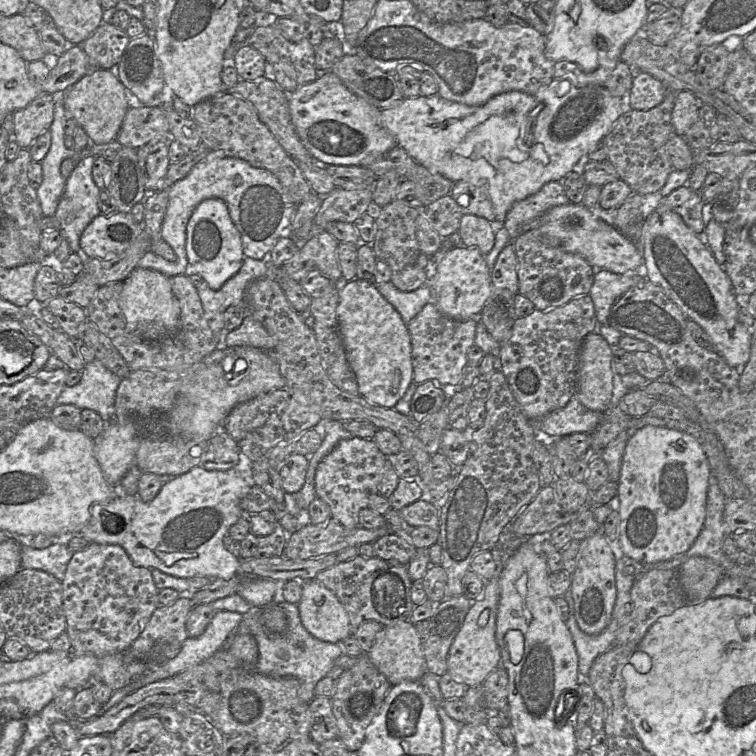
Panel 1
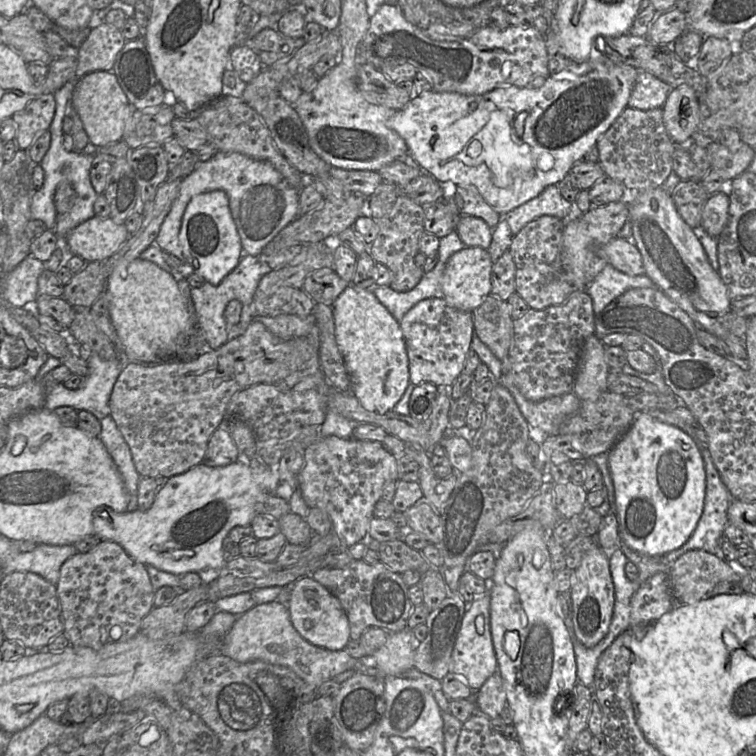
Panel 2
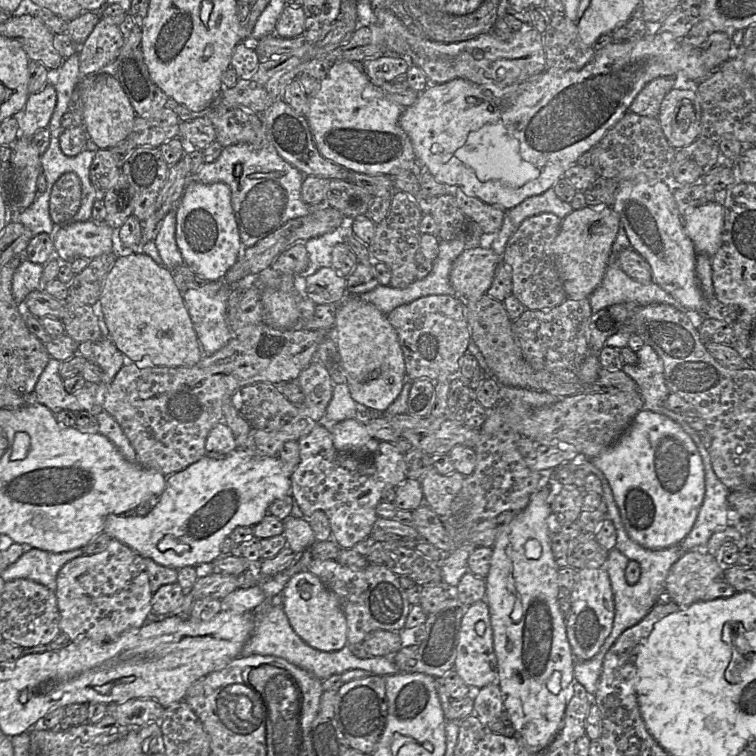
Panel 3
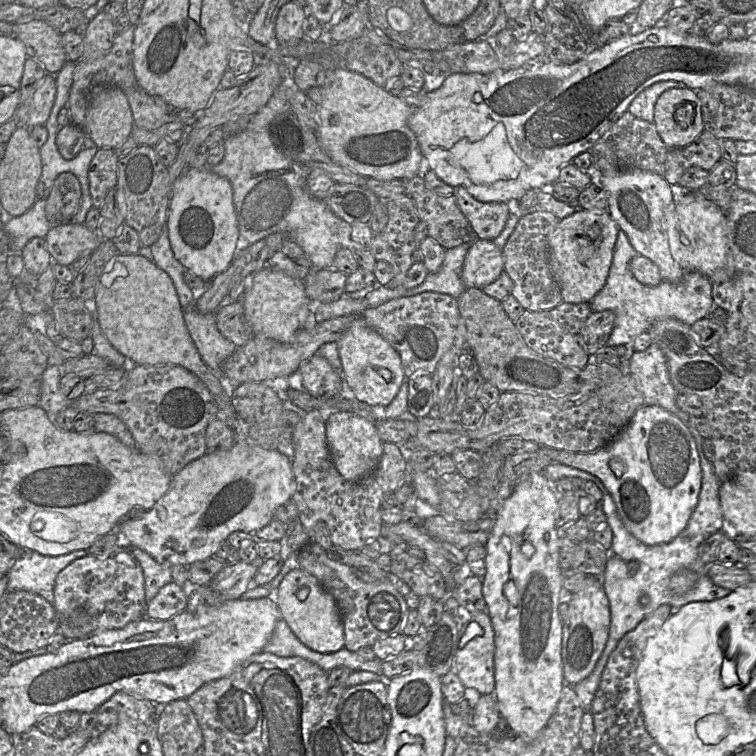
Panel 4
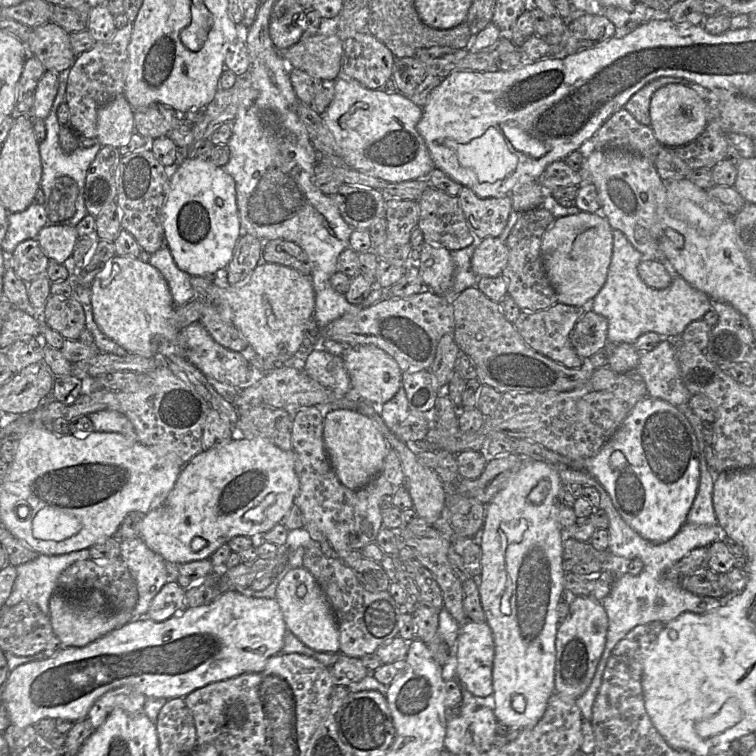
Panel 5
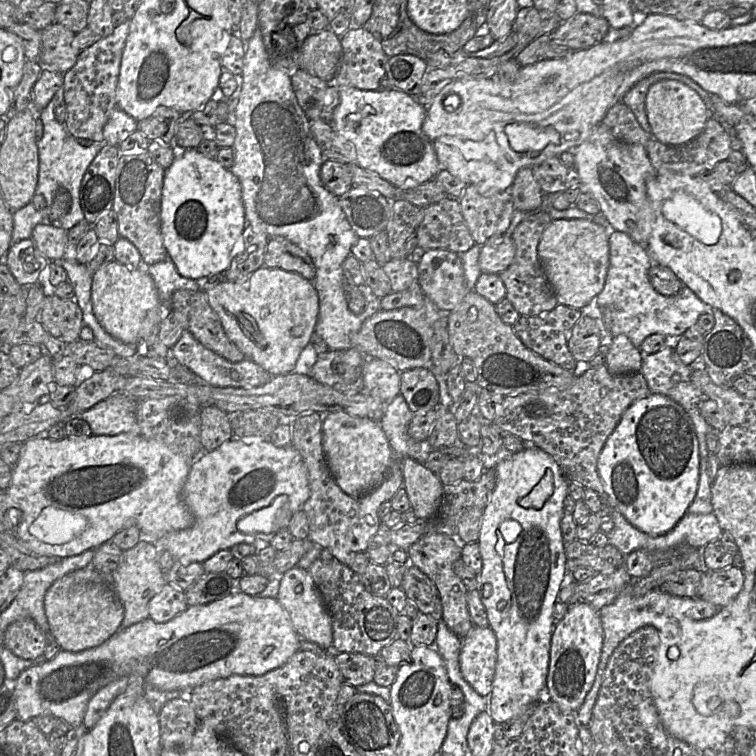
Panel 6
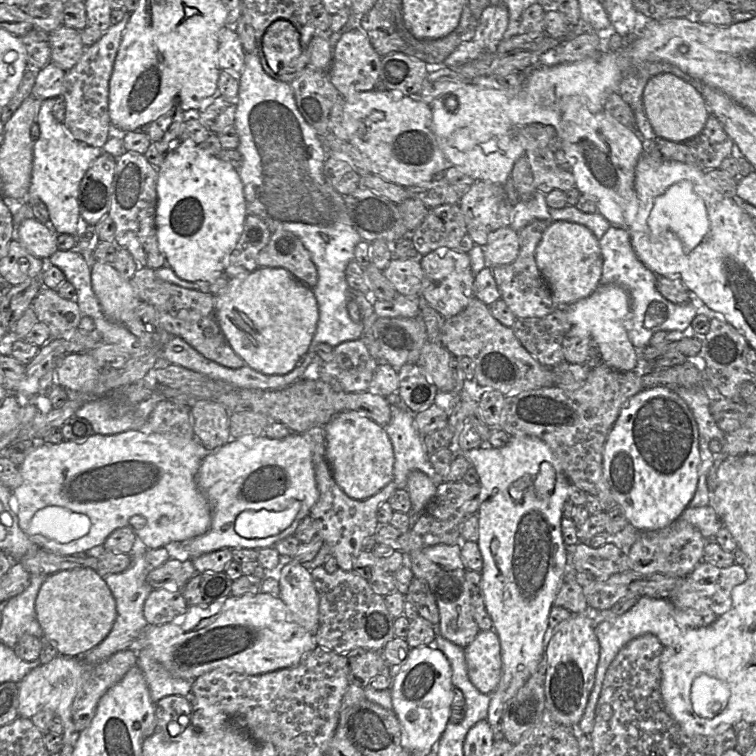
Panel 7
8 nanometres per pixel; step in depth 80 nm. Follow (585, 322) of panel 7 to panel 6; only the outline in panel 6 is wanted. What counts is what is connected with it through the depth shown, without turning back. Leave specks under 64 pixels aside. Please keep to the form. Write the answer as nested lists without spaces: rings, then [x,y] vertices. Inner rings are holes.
[[[624,334],[612,337],[605,355],[605,364],[612,374],[628,374],[641,371],[643,353]]]

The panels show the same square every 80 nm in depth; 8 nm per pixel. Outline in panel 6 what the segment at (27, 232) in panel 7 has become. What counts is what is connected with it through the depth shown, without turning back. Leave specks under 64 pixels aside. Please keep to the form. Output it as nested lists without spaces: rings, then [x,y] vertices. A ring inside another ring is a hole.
[[[37,224],[31,239],[38,250],[50,261],[64,258],[68,244],[68,231],[52,224]]]

